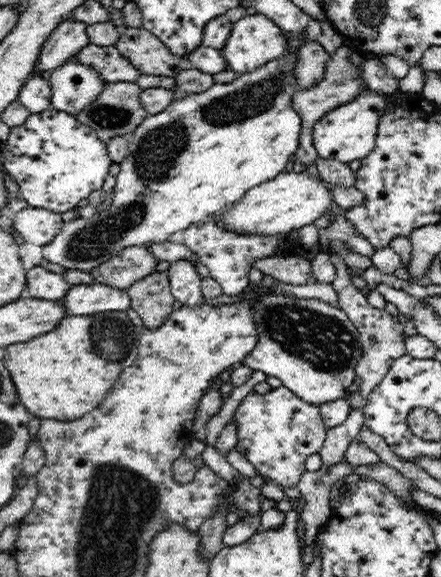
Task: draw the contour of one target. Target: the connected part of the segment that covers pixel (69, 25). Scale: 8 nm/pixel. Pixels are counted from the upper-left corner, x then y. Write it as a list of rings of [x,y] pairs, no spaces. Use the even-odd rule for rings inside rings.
[[[68,19],[57,25],[51,37],[43,43],[31,75],[35,76],[55,69],[69,58],[73,58],[73,55],[77,55],[83,47],[89,45],[89,36],[85,29],[87,29],[87,24],[83,21]]]

